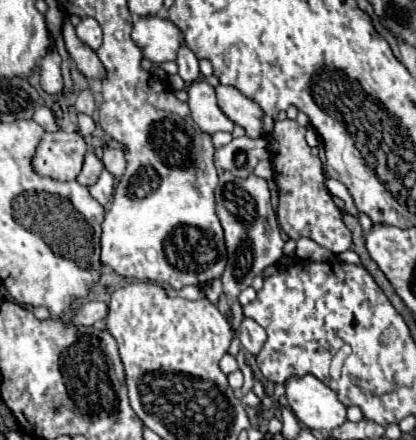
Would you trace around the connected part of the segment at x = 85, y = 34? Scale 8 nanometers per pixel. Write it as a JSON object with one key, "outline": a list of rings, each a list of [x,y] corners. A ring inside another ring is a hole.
{"outline":[[[84,17],[80,21],[80,25],[76,27],[76,35],[82,43],[86,43],[88,47],[92,47],[94,51],[102,45],[102,29],[98,25],[98,21],[94,21],[92,17]]]}

